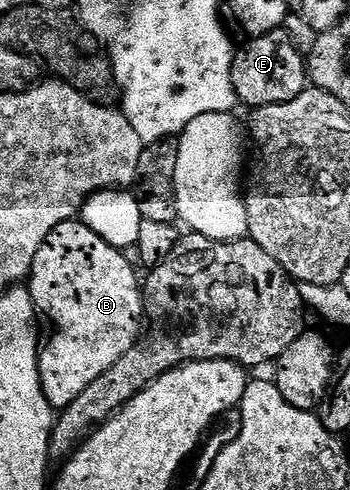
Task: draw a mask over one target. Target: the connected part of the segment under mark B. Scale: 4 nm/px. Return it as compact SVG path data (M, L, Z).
M72 221L57 225L57 229L45 237L41 249L37 249L37 257L33 257L29 290L35 310L42 318L44 315L55 330L55 336L42 344L39 353L41 389L52 409L62 409L77 401L83 390L93 385L97 377L113 369L113 365L117 365L117 361L121 361L141 337L145 327L141 279L135 276L136 264L131 264L123 255L126 254L120 248L97 237L97 233L82 221Z

